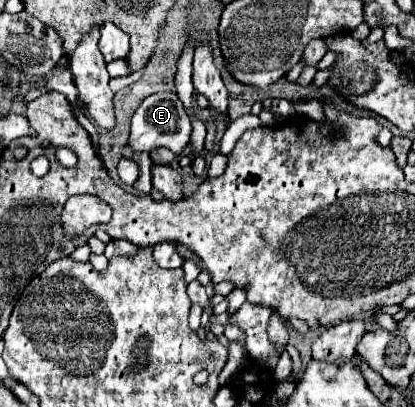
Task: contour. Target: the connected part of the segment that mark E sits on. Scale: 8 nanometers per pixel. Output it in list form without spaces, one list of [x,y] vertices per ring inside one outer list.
[[[155,92],[147,96],[137,112],[131,118],[131,132],[129,132],[129,142],[127,146],[135,152],[149,152],[153,148],[165,146],[175,154],[181,154],[185,146],[189,144],[189,134],[191,134],[191,122],[187,118],[187,112],[177,98],[175,92]]]

